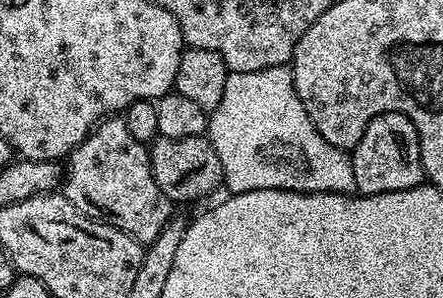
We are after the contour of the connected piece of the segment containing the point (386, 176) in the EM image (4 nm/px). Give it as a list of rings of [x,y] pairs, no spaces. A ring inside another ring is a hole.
[[[391,111],[374,117],[374,121],[366,125],[366,133],[362,133],[362,141],[358,141],[350,154],[354,165],[356,191],[361,195],[405,191],[425,182],[418,129],[414,129],[414,121],[410,121],[410,117],[402,113]]]

